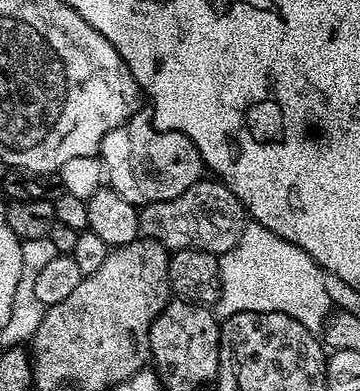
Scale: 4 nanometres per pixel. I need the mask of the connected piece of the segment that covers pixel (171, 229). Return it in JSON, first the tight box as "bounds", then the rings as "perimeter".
{"bounds":[139,181,245,257],"perimeter":[[[222,181],[194,183],[185,193],[169,201],[148,203],[139,213],[139,234],[144,239],[157,241],[174,253],[185,249],[210,251],[216,257],[233,249],[243,233],[245,212],[242,203]]]}

